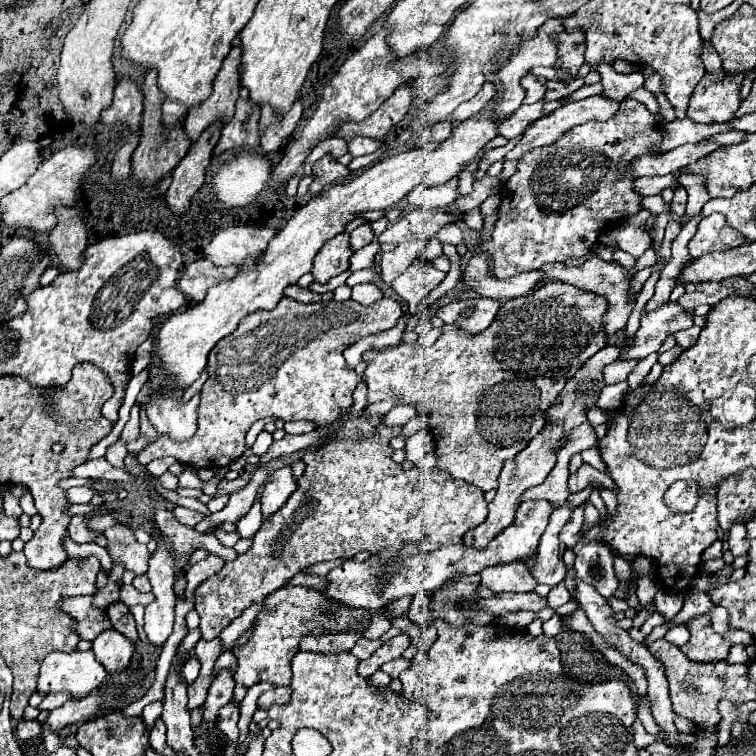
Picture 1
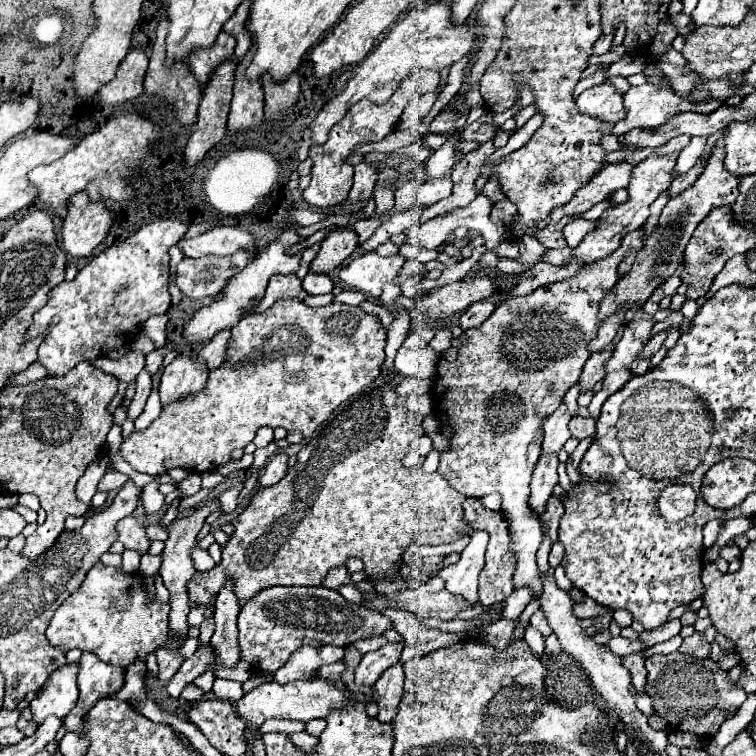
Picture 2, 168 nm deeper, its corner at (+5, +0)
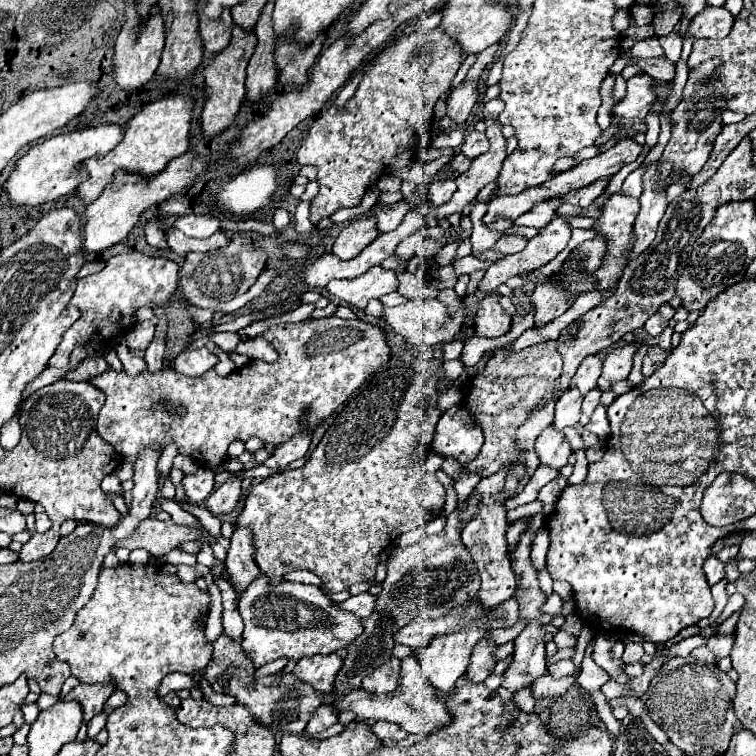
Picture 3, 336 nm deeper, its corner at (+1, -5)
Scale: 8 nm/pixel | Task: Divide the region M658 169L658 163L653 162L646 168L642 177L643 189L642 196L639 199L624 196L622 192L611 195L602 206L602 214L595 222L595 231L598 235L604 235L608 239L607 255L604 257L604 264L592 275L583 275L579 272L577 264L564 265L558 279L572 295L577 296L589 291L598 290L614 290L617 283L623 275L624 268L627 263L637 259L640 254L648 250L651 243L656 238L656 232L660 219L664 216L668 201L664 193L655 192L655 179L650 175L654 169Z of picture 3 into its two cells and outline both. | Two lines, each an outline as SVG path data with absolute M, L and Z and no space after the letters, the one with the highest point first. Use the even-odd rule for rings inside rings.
M653 162L646 168L642 177L643 189L642 196L639 198L639 213L633 223L632 234L633 244L630 245L627 262L637 259L640 254L648 250L651 243L656 238L656 232L660 219L664 216L668 201L664 193L655 192L655 179L650 175L654 169L658 169L658 163Z
M622 192L611 195L602 206L602 214L595 222L595 231L598 235L604 235L608 239L607 255L604 257L604 264L592 275L583 275L579 272L577 264L564 265L558 279L572 295L577 296L589 291L614 290L623 275L627 265L630 245L633 244L632 228L639 213L639 199L624 196Z

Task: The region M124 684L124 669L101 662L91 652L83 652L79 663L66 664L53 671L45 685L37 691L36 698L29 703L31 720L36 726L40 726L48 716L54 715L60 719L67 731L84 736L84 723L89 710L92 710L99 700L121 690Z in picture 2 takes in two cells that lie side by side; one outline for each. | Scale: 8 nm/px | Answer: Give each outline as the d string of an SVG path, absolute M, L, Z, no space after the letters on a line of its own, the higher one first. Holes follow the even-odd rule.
M83 652L77 675L79 697L76 706L68 713L68 717L62 721L65 729L84 736L84 723L89 710L92 710L99 700L103 700L107 698L106 696L121 690L124 684L124 669L101 662L91 652Z
M79 663L66 664L53 671L48 681L37 691L37 696L29 703L32 722L42 725L48 716L56 716L60 721L68 717L79 697L77 675Z

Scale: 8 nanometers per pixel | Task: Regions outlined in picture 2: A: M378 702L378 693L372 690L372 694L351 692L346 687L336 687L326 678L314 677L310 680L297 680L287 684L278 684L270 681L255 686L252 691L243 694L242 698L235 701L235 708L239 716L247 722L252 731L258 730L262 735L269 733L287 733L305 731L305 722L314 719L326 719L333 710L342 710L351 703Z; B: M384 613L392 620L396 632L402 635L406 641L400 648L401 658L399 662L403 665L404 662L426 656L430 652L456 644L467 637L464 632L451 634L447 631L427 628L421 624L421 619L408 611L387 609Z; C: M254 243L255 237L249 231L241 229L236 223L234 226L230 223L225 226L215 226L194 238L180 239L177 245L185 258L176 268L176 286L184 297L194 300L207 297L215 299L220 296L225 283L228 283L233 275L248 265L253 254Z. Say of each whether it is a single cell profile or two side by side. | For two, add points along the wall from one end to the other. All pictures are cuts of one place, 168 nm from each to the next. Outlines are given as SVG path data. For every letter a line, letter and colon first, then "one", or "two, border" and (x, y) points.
A: two, border (304, 723), (301, 720), (287, 717), (270, 717), (258, 729)
B: one
C: two, border (251, 250), (240, 248), (226, 256), (208, 254), (200, 257), (185, 257)

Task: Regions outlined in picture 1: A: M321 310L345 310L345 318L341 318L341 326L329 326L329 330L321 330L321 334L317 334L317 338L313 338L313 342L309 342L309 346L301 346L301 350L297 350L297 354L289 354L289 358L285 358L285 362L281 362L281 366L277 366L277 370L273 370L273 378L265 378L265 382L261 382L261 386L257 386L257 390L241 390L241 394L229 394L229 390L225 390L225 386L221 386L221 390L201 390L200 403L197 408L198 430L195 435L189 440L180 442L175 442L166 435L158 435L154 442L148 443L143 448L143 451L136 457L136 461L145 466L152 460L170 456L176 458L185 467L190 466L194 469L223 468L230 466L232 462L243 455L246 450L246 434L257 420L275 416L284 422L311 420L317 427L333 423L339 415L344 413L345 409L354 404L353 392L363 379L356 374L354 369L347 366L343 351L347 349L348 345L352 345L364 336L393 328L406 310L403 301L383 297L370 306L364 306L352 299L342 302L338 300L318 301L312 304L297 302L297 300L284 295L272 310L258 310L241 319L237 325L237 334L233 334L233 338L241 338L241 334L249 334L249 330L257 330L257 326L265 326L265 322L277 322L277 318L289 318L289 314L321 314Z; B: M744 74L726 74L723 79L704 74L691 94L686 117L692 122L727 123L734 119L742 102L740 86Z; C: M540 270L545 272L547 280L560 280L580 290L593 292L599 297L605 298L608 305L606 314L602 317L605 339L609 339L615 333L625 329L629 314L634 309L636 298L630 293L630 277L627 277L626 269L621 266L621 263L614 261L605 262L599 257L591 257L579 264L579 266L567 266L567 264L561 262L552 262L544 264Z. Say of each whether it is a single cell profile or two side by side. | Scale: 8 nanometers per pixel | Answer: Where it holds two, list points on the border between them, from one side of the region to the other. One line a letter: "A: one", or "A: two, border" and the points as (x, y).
A: one
B: one
C: one

